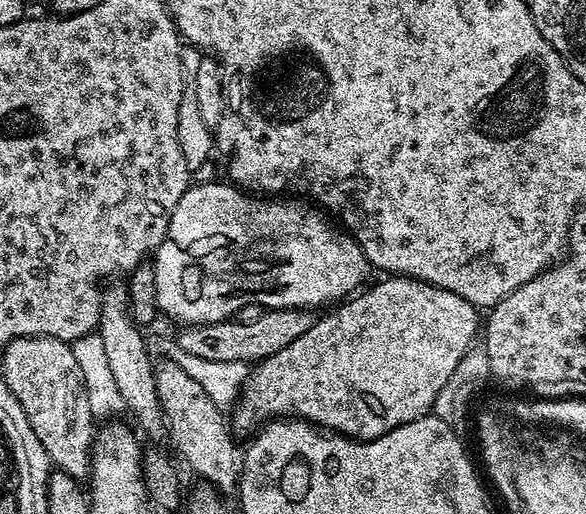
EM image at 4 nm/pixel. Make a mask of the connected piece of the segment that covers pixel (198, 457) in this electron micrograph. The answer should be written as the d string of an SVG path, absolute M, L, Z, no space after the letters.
M160 359L154 364L156 390L164 411L169 437L190 471L222 495L236 494L241 480L241 453L231 437L224 412L211 401L203 387L183 370L178 360Z

